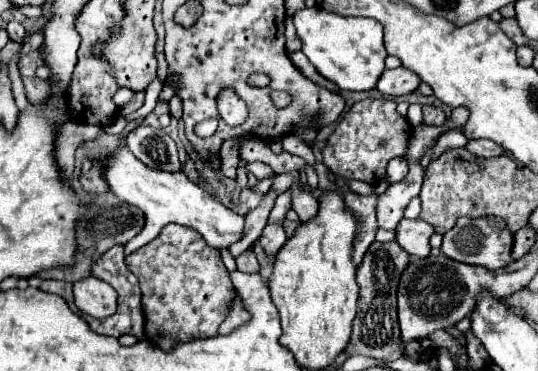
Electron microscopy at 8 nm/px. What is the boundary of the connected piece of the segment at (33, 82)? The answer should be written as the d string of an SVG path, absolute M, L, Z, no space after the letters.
M39 76L23 78L23 86L25 86L25 94L31 102L45 102L49 96L49 82Z

